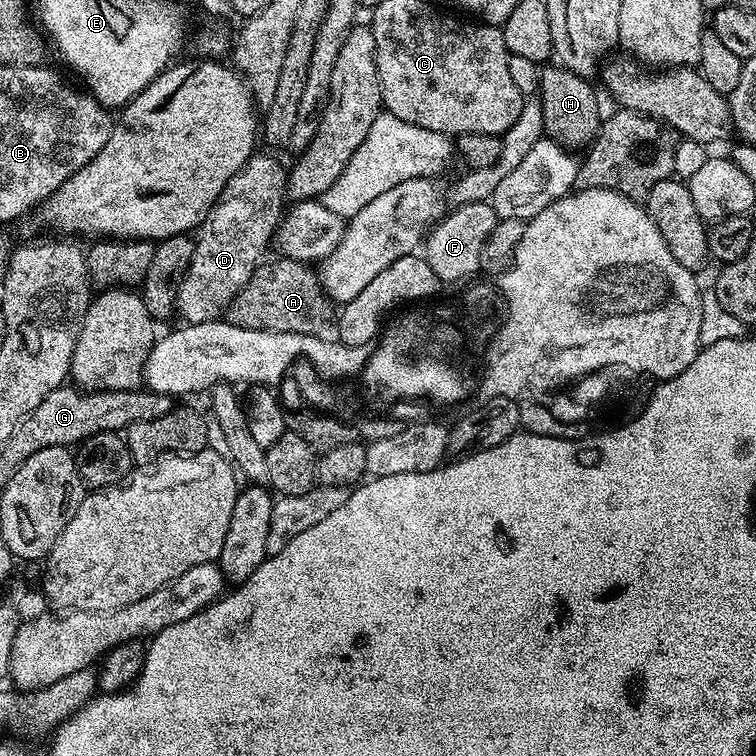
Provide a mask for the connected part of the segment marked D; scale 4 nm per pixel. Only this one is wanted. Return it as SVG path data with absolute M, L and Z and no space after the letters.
M268 150L263 151L257 151L244 163L242 170L234 174L234 178L220 195L220 201L198 229L200 237L198 235L195 237L190 266L184 272L184 279L181 280L180 288L176 291L179 315L184 315L188 324L201 324L221 319L227 313L230 302L238 294L238 290L242 290L242 286L246 286L246 282L255 274L262 260L260 255L273 241L274 233L286 208L284 200L286 201L289 169L286 164L284 168L283 162L276 157L276 154Z

